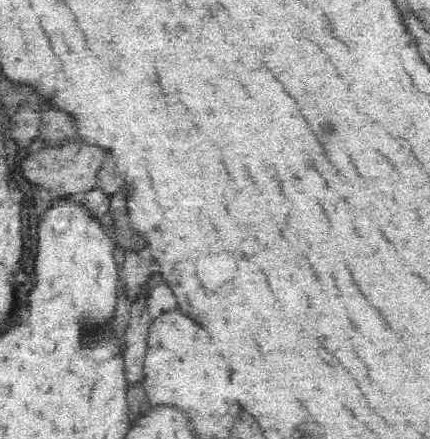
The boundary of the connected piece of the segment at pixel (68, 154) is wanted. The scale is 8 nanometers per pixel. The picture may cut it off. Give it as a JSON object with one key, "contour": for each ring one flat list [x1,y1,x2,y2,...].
{"contour":[[72,140,62,148,42,148,37,155,24,159,20,163,21,175,31,186,47,190,56,199,82,198,96,188,103,160,101,149]]}

